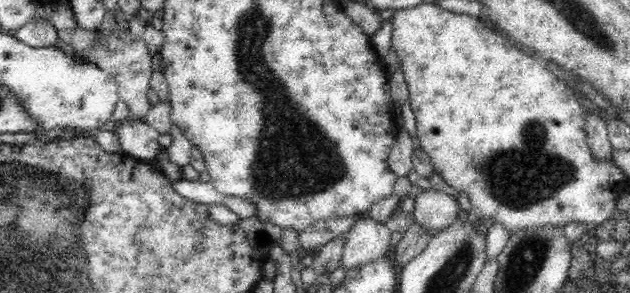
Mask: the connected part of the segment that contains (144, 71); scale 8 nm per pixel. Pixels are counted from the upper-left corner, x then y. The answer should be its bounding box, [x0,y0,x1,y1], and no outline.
[56,24,152,121]

